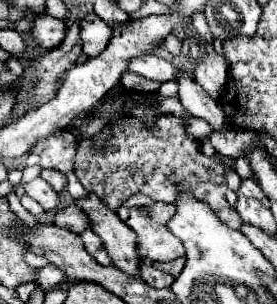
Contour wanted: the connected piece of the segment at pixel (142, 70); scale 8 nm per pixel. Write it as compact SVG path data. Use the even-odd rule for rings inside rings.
M139 55L137 59L133 59L133 63L129 63L129 71L139 73L143 77L155 79L155 81L169 81L175 79L177 69L173 67L173 63L169 63L167 59L159 57L159 55Z

